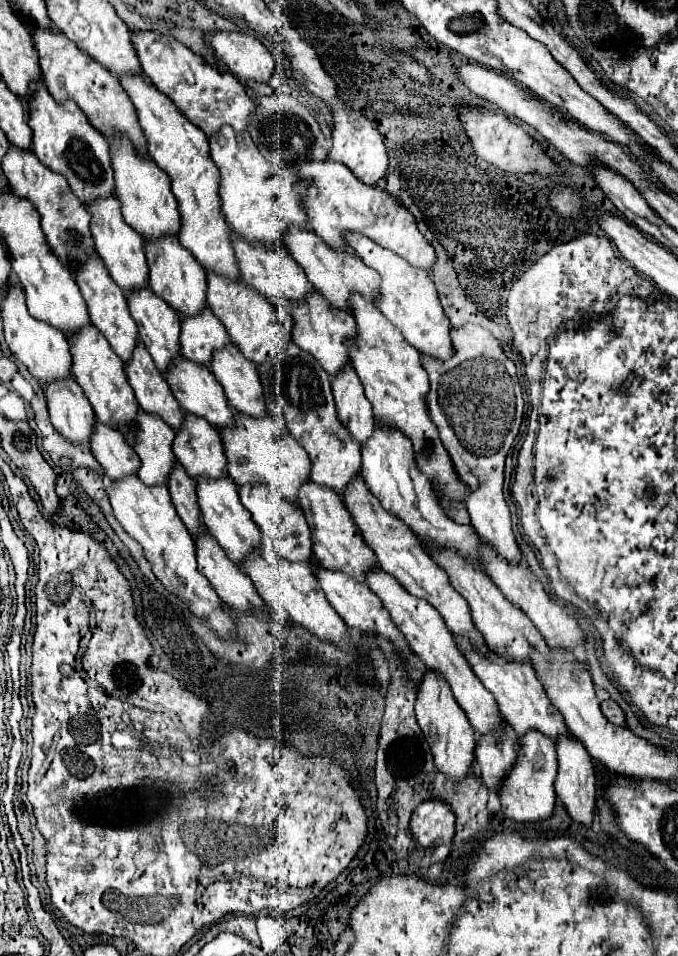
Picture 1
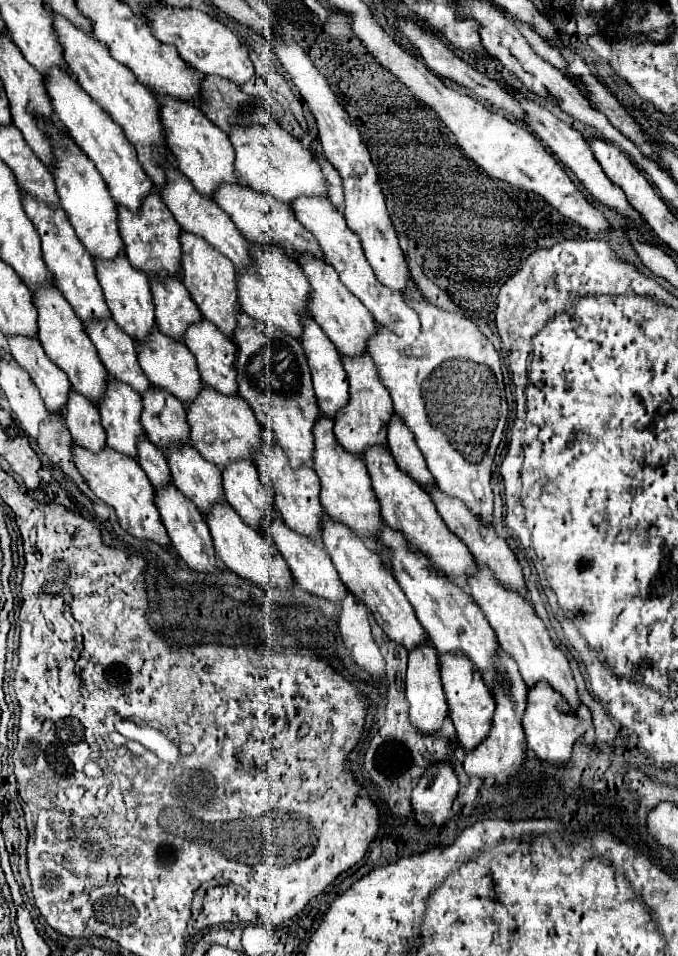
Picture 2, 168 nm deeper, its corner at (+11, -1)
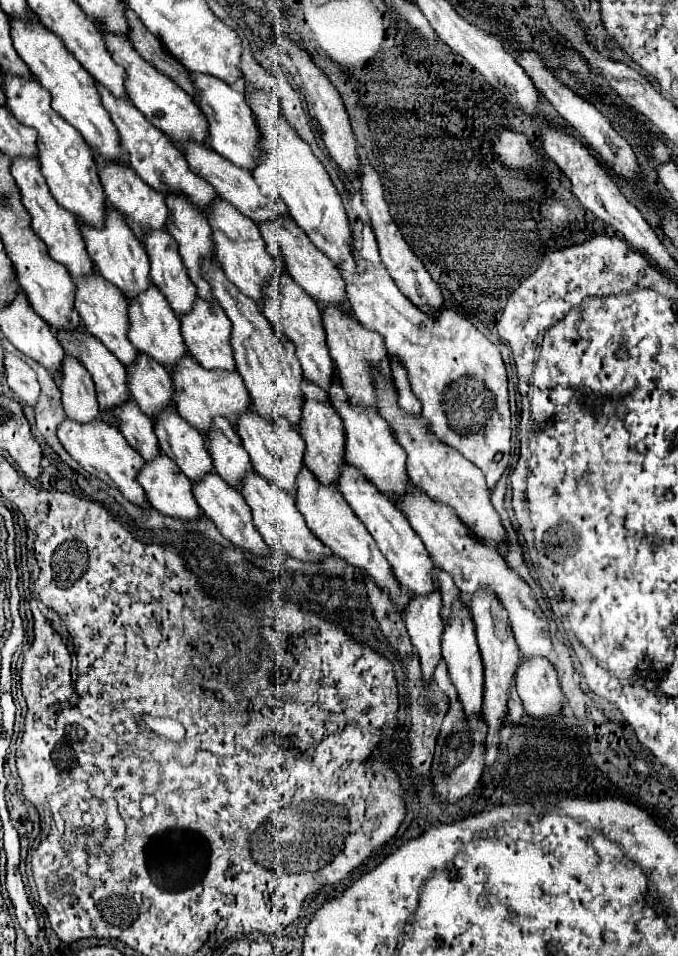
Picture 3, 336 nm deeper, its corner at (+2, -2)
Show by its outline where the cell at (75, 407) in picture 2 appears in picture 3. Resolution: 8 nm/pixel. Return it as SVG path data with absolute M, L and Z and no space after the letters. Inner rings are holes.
M71 355L63 359L63 373L59 377L59 389L63 393L63 407L69 419L91 423L99 415L95 397L95 385L89 371Z

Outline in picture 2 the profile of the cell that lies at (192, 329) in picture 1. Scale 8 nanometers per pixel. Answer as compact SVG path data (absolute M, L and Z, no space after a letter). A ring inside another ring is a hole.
M176 276L174 280L150 280L160 332L176 340L182 340L186 328L202 318L180 278L182 276Z

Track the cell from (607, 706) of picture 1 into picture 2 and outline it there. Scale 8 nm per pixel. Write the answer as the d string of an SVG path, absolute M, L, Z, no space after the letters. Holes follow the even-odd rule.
M538 680L534 688L528 688L526 696L526 712L522 716L522 728L526 732L526 742L528 748L542 760L546 762L568 762L572 744L592 726L592 716L590 710L582 704L576 710L570 712L570 704L550 688L550 684L544 684L544 680Z

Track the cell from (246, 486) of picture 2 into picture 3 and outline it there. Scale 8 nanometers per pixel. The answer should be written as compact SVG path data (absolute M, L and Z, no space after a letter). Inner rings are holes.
M215 417L215 427L207 435L207 449L213 457L215 471L235 489L241 489L247 473L253 471L251 457L247 455L241 437L227 419Z

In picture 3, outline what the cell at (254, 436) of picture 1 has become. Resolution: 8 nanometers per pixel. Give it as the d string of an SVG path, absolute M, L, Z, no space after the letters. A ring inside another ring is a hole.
M185 357L179 361L177 371L173 373L175 383L175 409L177 413L195 427L201 435L207 435L211 431L215 417L225 417L233 425L237 425L239 417L251 407L251 395L237 371L219 371L219 369L203 369L195 359Z

